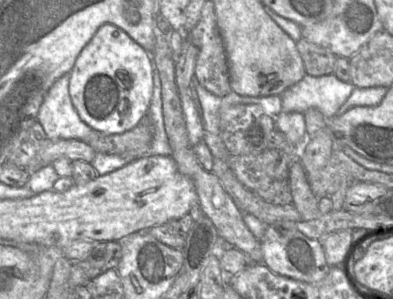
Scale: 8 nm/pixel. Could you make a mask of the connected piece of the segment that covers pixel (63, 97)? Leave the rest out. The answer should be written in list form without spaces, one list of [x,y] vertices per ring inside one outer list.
[[[70,73],[60,77],[47,92],[37,120],[51,140],[83,140],[92,128],[79,117],[69,94]]]

